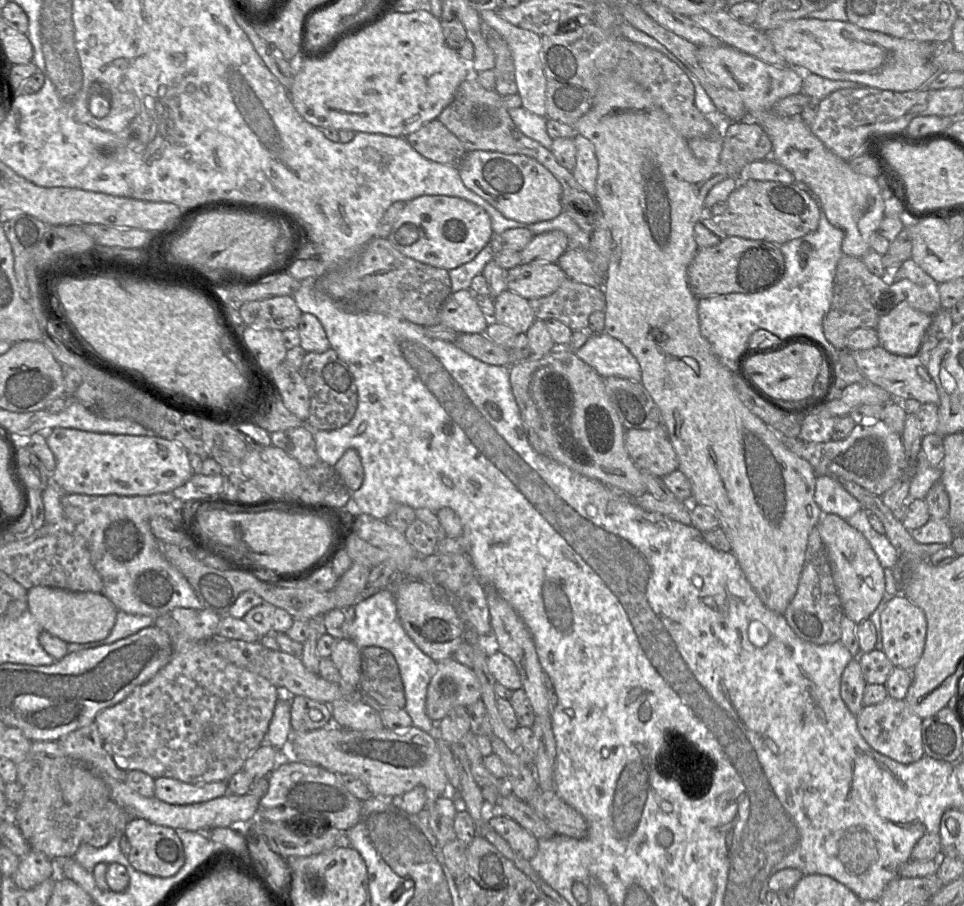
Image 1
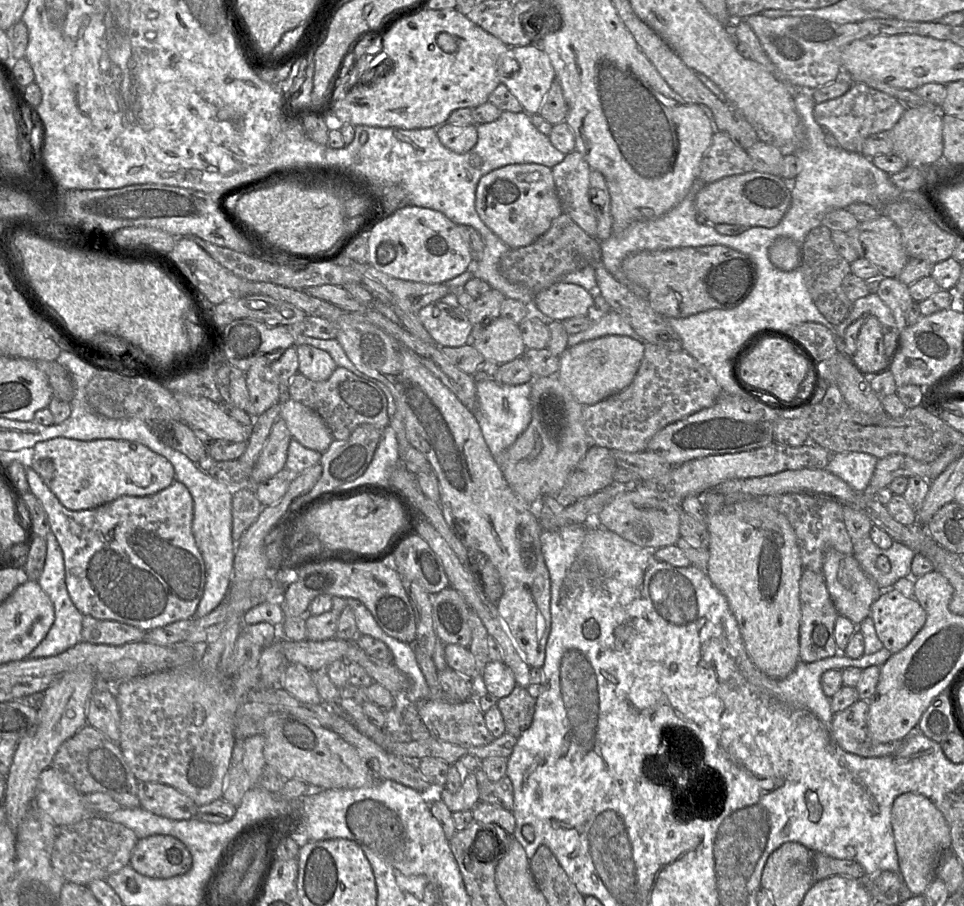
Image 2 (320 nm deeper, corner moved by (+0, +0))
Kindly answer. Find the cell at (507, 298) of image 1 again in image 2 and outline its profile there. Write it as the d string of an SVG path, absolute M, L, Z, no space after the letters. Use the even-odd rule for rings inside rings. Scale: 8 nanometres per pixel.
M500 316L485 325L475 324L471 343L486 361L499 365L521 357L526 351L519 326Z

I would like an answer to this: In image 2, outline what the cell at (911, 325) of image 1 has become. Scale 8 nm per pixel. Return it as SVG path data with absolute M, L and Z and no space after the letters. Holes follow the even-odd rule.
M862 316L844 334L844 354L864 375L889 369L891 358L885 354L883 334L874 316Z

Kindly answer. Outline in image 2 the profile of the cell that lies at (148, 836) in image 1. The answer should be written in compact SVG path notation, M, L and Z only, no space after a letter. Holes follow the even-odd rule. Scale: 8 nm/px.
M155 834L138 840L130 865L141 875L168 879L188 872L192 866L192 856L176 837Z

